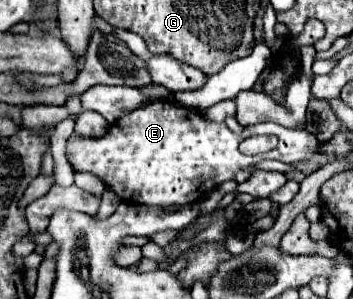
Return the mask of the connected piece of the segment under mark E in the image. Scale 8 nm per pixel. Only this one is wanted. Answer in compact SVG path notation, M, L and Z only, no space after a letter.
M152 100L114 122L102 138L72 136L66 150L76 170L96 174L124 202L128 194L128 200L156 208L202 200L212 188L232 180L238 170L252 168L264 158L296 164L320 152L318 138L308 130L292 130L266 122L262 128L256 128L256 134L278 136L278 146L266 154L244 156L238 150L242 136L232 134L226 124L212 122L178 102Z

